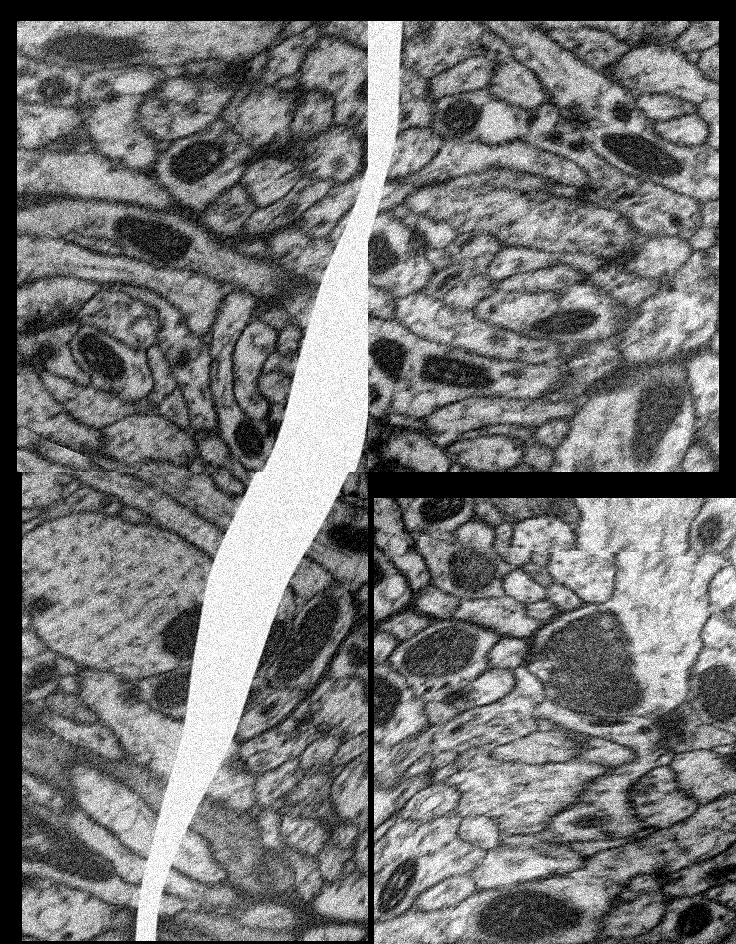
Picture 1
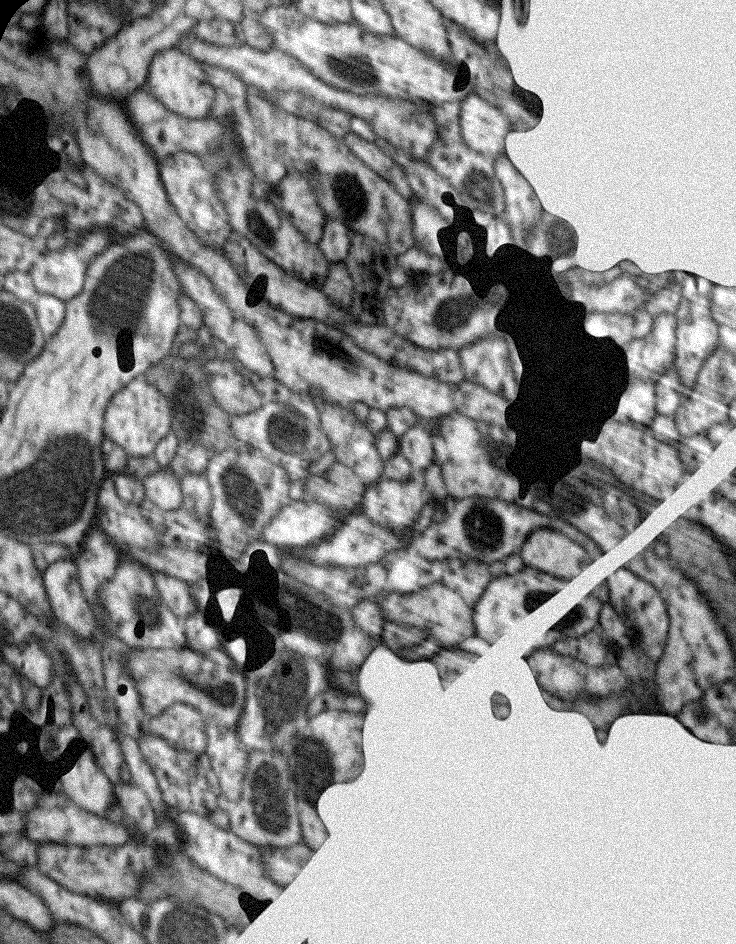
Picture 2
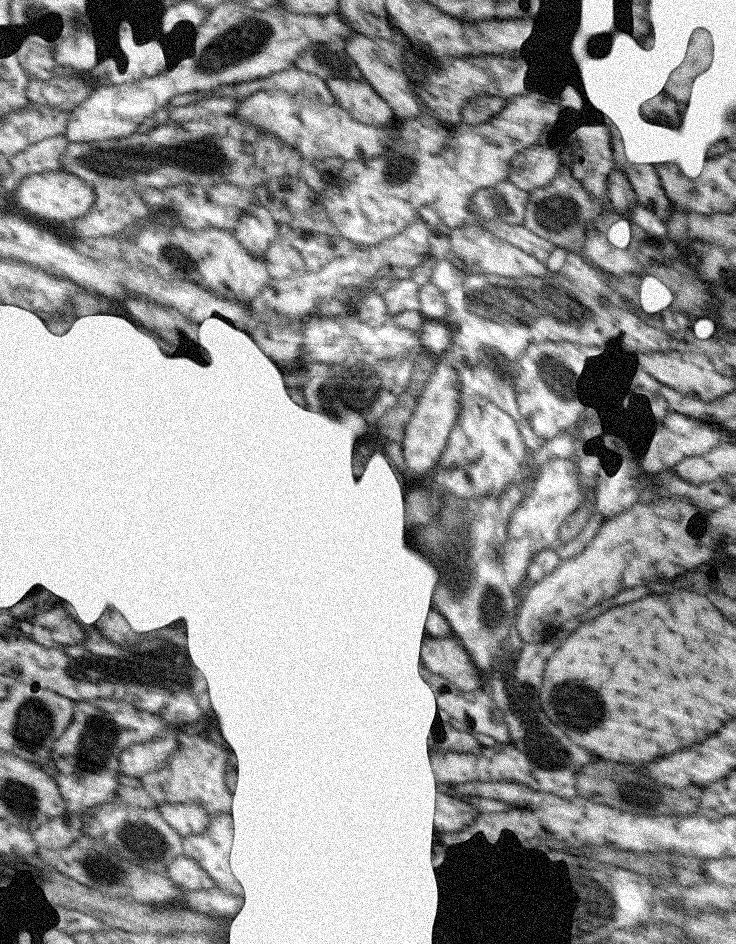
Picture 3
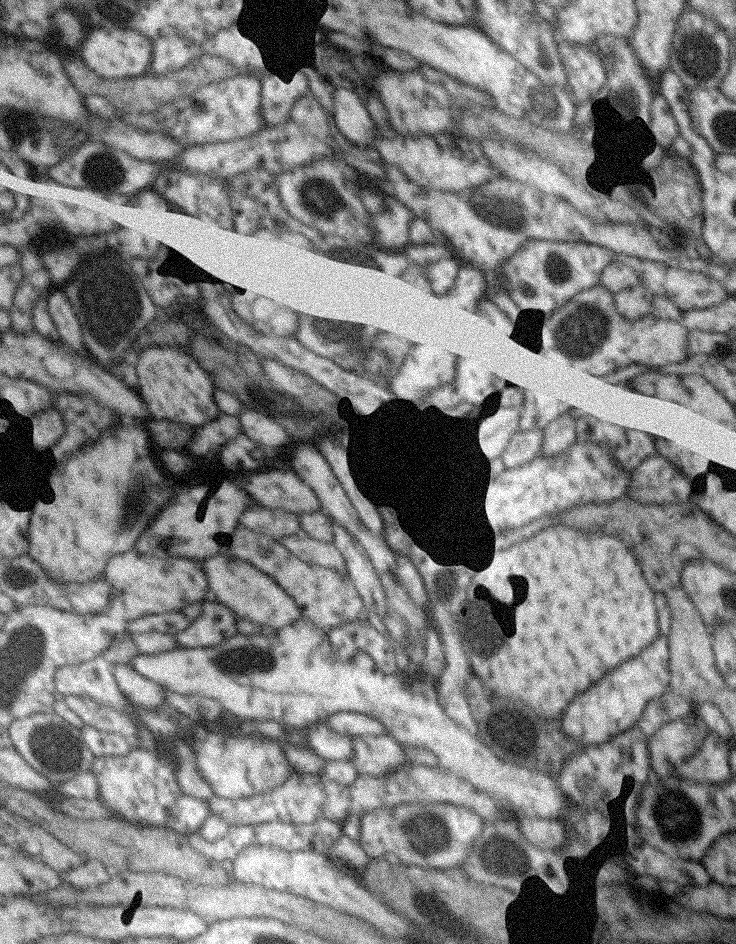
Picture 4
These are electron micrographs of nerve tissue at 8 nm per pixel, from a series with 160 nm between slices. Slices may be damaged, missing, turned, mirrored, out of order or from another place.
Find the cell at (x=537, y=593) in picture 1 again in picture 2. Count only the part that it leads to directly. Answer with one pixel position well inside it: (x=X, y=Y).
(x=163, y=490)

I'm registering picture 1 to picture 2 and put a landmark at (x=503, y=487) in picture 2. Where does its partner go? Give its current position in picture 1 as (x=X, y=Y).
(x=197, y=306)

